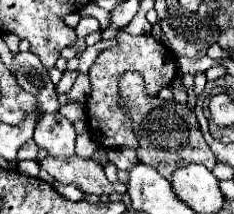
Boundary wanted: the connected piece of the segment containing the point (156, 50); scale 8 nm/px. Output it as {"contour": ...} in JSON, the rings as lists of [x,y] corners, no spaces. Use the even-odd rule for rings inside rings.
{"contour":[[[120,32],[118,38],[120,38],[118,46],[100,52],[96,62],[90,68],[88,78],[90,78],[90,84],[92,84],[92,92],[90,92],[88,100],[86,100],[88,124],[90,124],[92,138],[102,148],[120,148],[120,146],[138,148],[138,140],[136,140],[136,136],[132,132],[132,120],[118,106],[118,78],[128,70],[136,70],[136,72],[140,72],[144,76],[144,84],[146,84],[148,94],[156,96],[160,92],[160,88],[170,86],[170,82],[176,78],[178,64],[172,58],[172,54],[168,52],[168,48],[162,42],[156,42],[154,36],[150,36],[150,34],[130,36],[130,34]]]}

